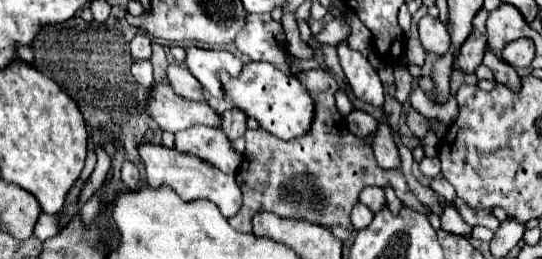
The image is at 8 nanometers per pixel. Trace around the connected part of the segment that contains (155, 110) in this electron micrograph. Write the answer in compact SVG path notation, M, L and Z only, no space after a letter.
M167 79L159 81L149 91L149 99L145 101L145 111L157 123L159 129L171 133L179 129L187 129L195 123L211 125L211 127L219 125L219 115L207 103L189 101L175 95Z

